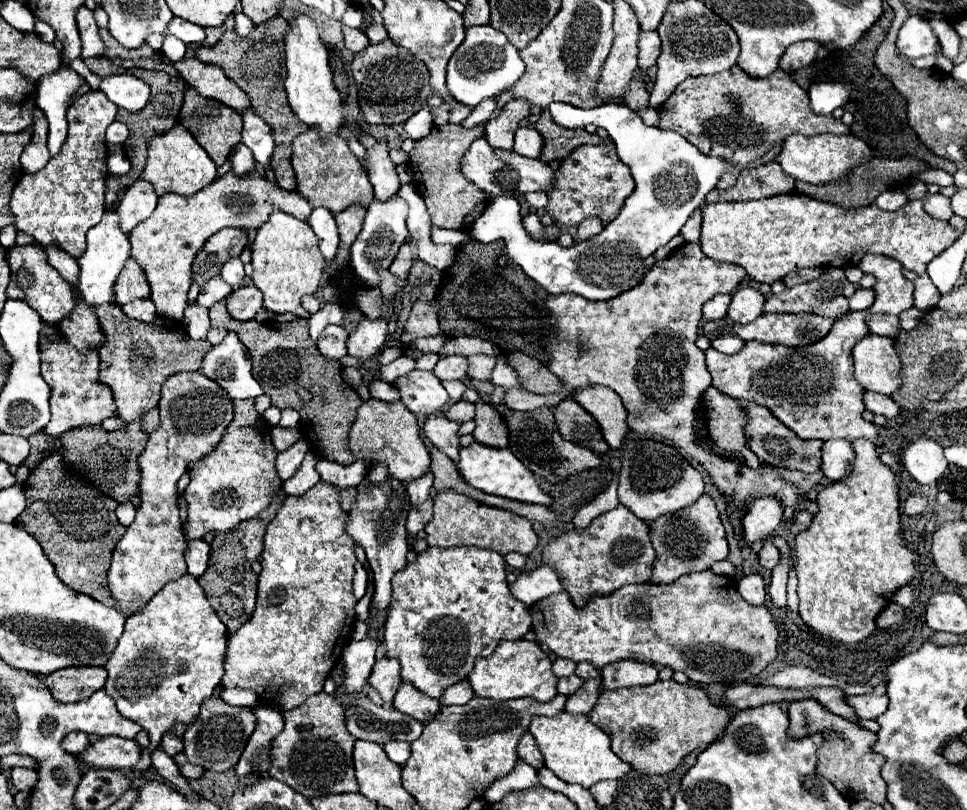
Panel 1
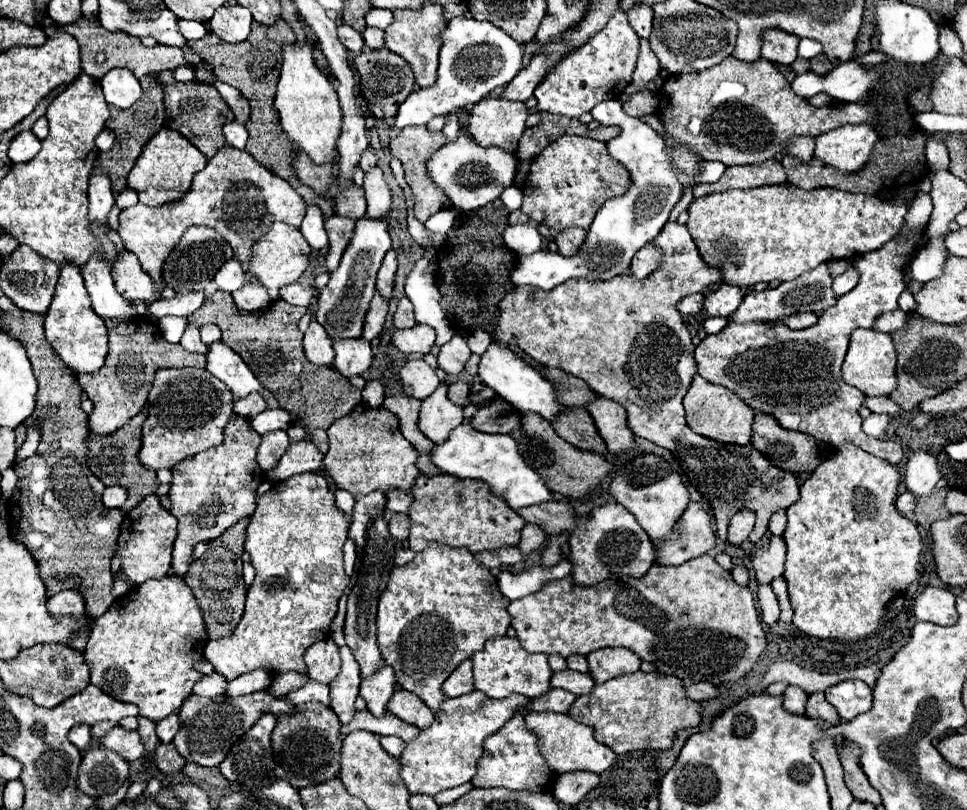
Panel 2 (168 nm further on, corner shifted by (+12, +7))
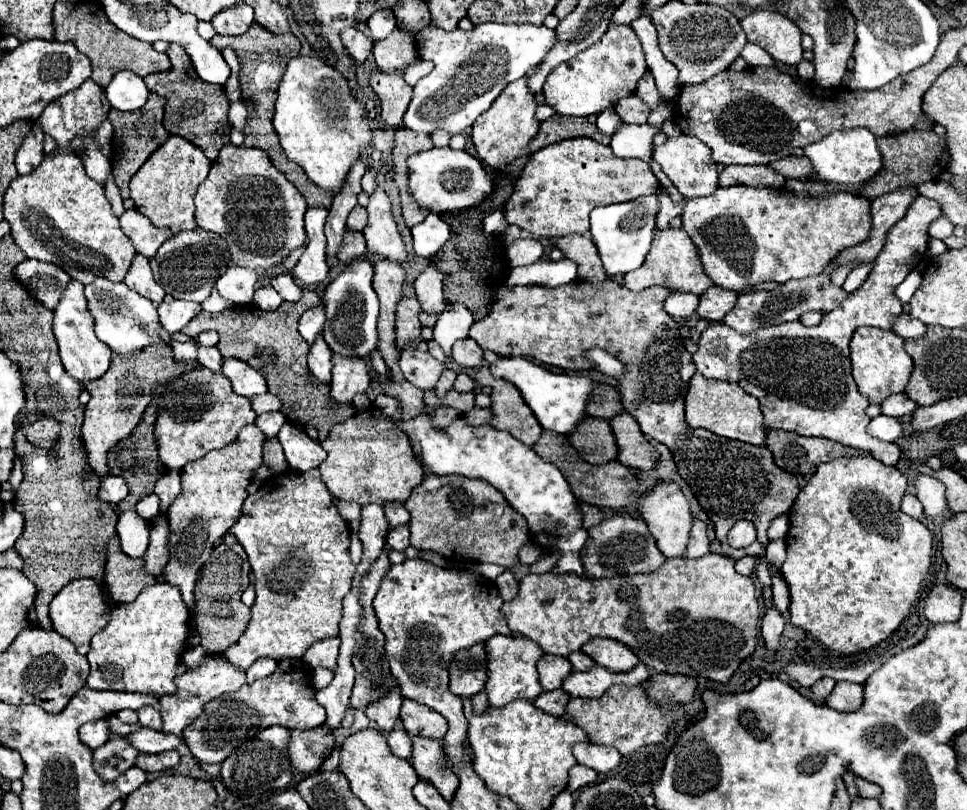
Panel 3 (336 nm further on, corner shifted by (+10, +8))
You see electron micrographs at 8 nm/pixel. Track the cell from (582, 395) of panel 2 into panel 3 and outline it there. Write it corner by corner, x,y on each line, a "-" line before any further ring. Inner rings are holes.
600,384
594,394
592,394
592,400
588,404
588,414
594,416
594,418
604,418
604,420
610,420
614,418
616,414
620,414
624,410
622,406
622,400
620,400
620,394
616,392
614,386
610,384

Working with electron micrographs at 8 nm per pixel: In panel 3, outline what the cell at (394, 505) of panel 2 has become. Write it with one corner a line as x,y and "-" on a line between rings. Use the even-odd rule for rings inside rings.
386,502
384,504
384,516
388,520
388,530
404,526
410,522
410,512
404,508
402,502

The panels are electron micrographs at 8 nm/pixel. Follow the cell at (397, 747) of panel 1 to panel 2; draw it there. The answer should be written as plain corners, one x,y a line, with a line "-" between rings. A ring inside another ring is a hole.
380,737
380,743
392,757
400,757
400,753
406,745
404,741
400,741
400,737

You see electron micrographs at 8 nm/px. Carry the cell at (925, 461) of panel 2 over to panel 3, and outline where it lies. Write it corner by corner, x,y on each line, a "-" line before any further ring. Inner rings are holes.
920,474
916,478
916,496
924,506
928,518
944,518
948,514
948,504
944,496
944,484
936,478

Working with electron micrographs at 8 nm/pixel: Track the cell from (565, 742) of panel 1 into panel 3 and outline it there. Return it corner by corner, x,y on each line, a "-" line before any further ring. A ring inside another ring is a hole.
592,742
576,744
572,752
574,752
574,758
578,760
578,764
588,766
596,772
610,772
622,760
620,752
616,752
612,746
596,746

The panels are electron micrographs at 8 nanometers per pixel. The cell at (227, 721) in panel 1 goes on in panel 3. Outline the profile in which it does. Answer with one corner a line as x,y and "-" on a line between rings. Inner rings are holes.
280,660
274,674
256,680
254,684
244,684
240,690
226,696
218,696
204,706
204,712
184,730
182,738
198,762
218,764
238,748
242,740
258,736
262,728
284,726
296,730
310,730
326,720
326,710
314,698
316,690
312,686
312,670
302,660

